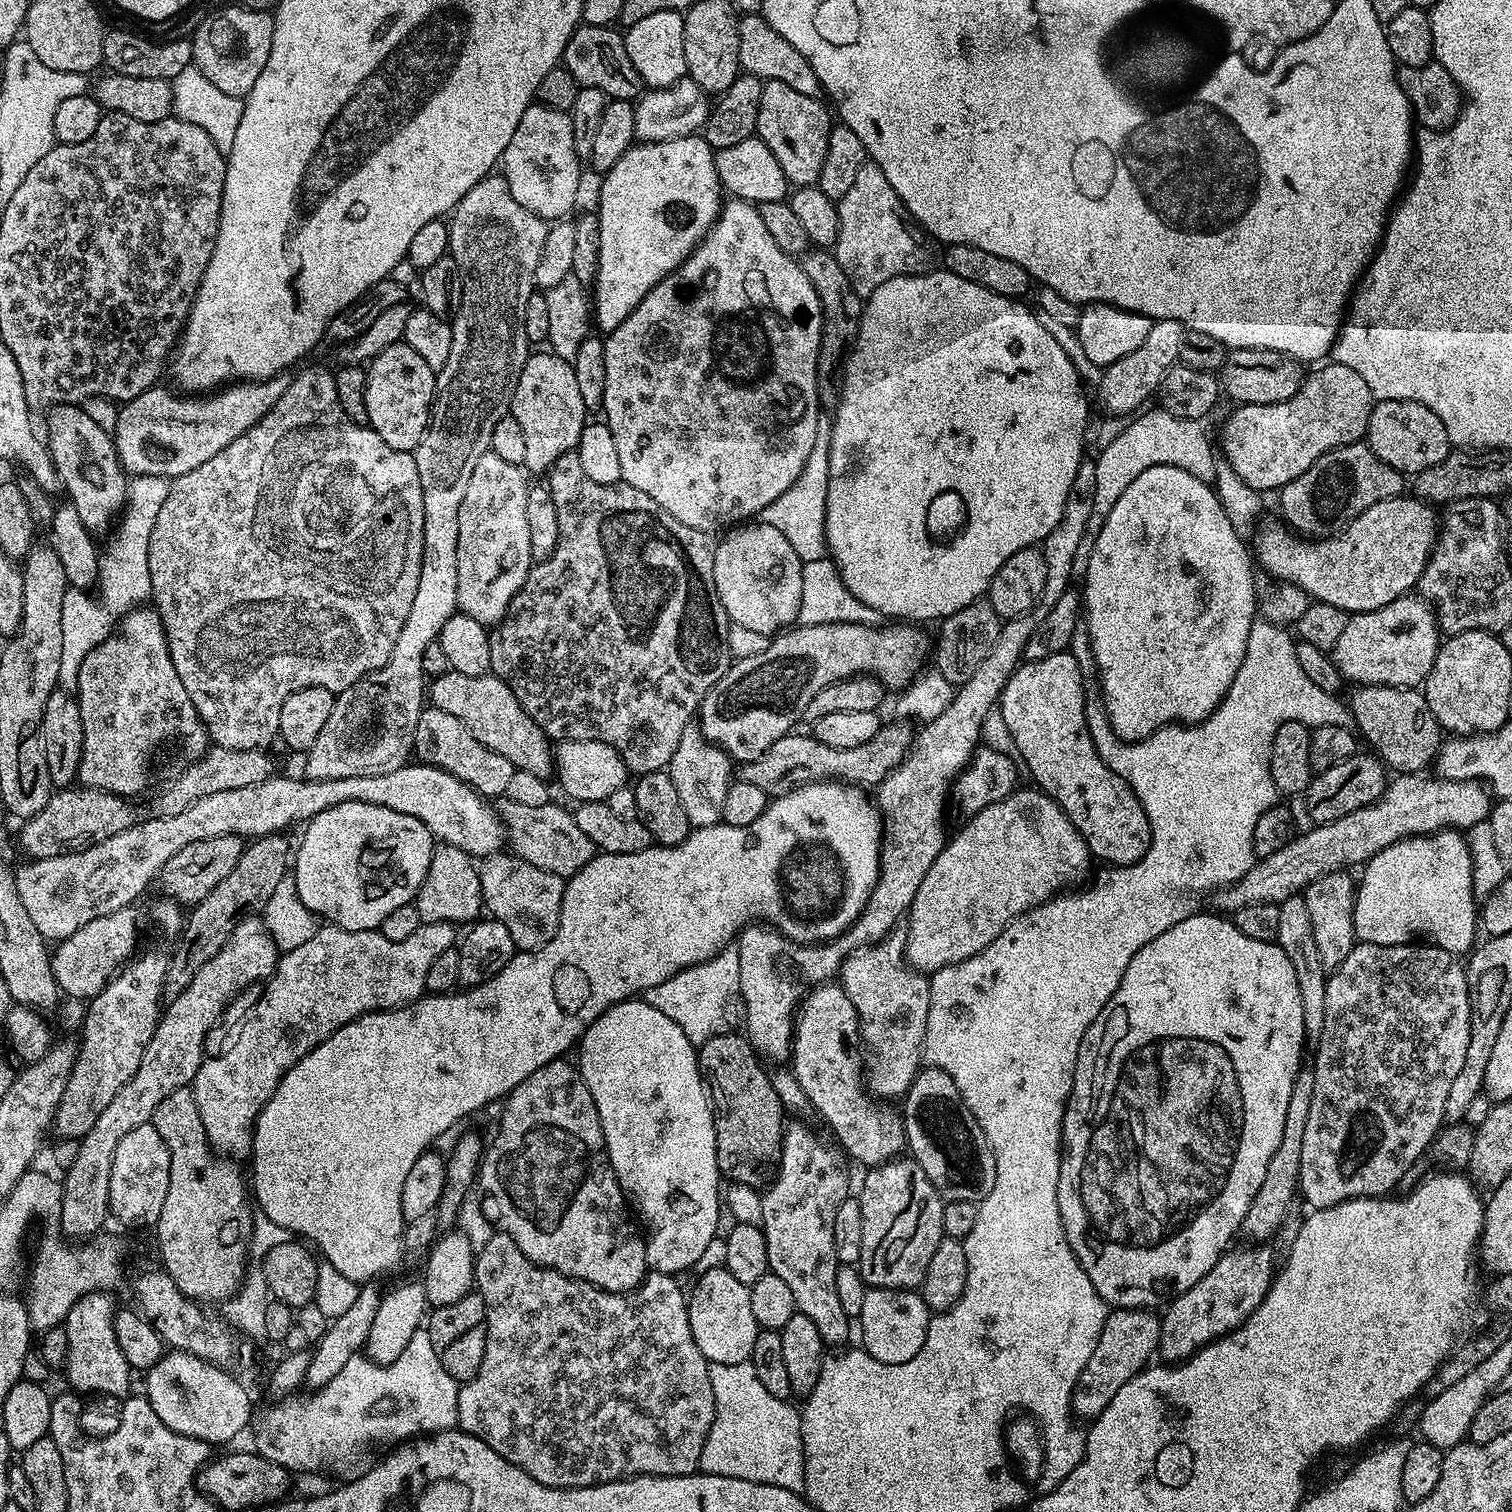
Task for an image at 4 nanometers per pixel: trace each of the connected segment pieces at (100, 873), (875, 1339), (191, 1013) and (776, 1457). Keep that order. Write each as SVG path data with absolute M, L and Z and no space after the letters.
M409 762L403 764L398 770L390 770L390 774L362 774L362 778L334 778L333 780L309 780L307 778L299 778L295 780L292 776L279 776L273 774L267 780L258 782L254 786L242 786L238 790L221 790L218 794L206 794L206 798L198 798L198 802L194 802L194 806L186 806L186 810L182 810L182 814L174 814L173 816L157 816L149 815L149 820L141 819L135 824L131 824L126 830L122 830L122 834L114 834L114 838L106 838L106 842L98 842L89 848L83 848L80 852L71 852L65 856L58 858L46 858L45 860L32 860L24 862L21 868L15 869L16 885L18 886L18 895L22 898L22 906L26 906L26 914L30 914L30 922L34 922L34 926L38 926L38 934L42 934L45 941L59 942L65 940L70 934L74 934L78 930L82 930L82 926L86 926L86 922L94 922L94 918L102 918L106 914L114 914L114 910L122 910L129 906L135 905L136 899L151 886L159 877L160 869L166 866L166 862L170 862L170 858L174 858L174 854L178 854L178 850L182 850L182 846L190 846L190 842L202 842L202 838L218 838L218 834L234 834L245 838L259 838L262 836L275 836L283 833L284 828L288 828L291 824L303 825L305 822L314 819L318 814L322 814L322 810L330 810L334 806L338 806L342 802L366 802L374 806L386 806L390 810L398 810L398 814L410 814L414 818L418 818L418 822L422 822L432 832L433 837L437 841L449 844L450 846L458 846L458 850L466 850L468 855L473 858L483 858L492 856L495 852L501 851L506 844L506 829L500 821L500 817L493 805L489 803L480 793L475 792L469 784L462 782L458 778L454 778L454 774L450 774L441 768L435 768L433 764L425 764L423 762Z
M869 1288L866 1303L862 1305L862 1314L858 1317L860 1336L864 1339L862 1347L879 1364L910 1362L910 1358L922 1350L922 1342L926 1342L929 1319L930 1310L919 1291L907 1288Z
M259 915L247 916L238 922L238 926L234 926L230 938L226 938L226 946L222 946L222 950L218 950L218 954L214 954L214 958L210 958L202 970L198 970L190 986L186 986L178 998L167 1001L142 1054L142 1062L138 1062L138 1070L134 1070L134 1078L130 1078L130 1082L126 1082L126 1086L114 1094L110 1106L98 1114L98 1119L87 1134L79 1137L75 1161L62 1172L64 1180L60 1184L58 1217L59 1231L65 1237L80 1242L103 1229L100 1227L104 1219L110 1216L110 1166L114 1150L118 1150L118 1142L122 1142L122 1138L126 1138L134 1126L149 1123L154 1110L158 1110L158 1102L162 1102L166 1094L174 1094L174 1090L191 1085L206 1059L204 1040L208 1032L221 1023L226 1007L240 991L267 981L277 968L278 949L274 938L270 938L270 930L266 930Z
M751 1362L743 1364L709 1363L710 1386L714 1390L716 1417L710 1426L706 1446L702 1446L699 1471L710 1476L742 1478L746 1482L773 1484L800 1494L804 1490L804 1443L800 1429L800 1412L791 1408L791 1403L774 1398L754 1370Z

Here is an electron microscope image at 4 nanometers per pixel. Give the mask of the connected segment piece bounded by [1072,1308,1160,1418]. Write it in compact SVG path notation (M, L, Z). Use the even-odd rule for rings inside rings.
M1117 1308L1109 1311L1106 1322L1102 1326L1102 1334L1098 1338L1098 1346L1094 1346L1094 1354L1090 1354L1090 1362L1078 1374L1078 1382L1072 1391L1072 1411L1077 1417L1095 1418L1110 1406L1110 1398L1130 1382L1139 1372L1143 1372L1148 1360L1160 1346L1160 1316L1147 1308Z

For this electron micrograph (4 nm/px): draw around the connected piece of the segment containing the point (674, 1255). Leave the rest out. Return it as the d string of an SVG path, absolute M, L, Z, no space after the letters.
M633 998L623 1000L620 1004L610 1006L602 1015L591 1024L584 1035L578 1041L578 1052L580 1048L580 1060L578 1067L586 1086L590 1090L590 1098L594 1098L594 1106L598 1110L598 1118L602 1122L602 1134L606 1142L606 1150L610 1158L610 1166L618 1178L618 1186L624 1192L625 1201L634 1209L635 1215L648 1227L646 1231L646 1258L648 1267L653 1272L666 1272L669 1274L681 1274L688 1272L698 1262L698 1257L706 1250L706 1245L715 1239L715 1226L718 1221L718 1210L722 1205L722 1177L718 1158L716 1157L716 1131L714 1130L714 1118L712 1117L712 1106L705 1077L700 1074L700 1061L698 1059L698 1048L682 1034L682 1026L674 1022L662 1010L648 1004L647 999Z

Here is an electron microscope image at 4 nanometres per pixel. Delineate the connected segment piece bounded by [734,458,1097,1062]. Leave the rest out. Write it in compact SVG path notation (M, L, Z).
M1086 458L1080 463L1078 474L1074 474L1074 486L1066 498L1064 517L1042 541L1042 551L1046 558L1046 586L1044 593L1040 596L1039 604L1024 616L1016 616L1013 620L1004 620L1001 623L998 642L994 642L990 654L982 658L978 670L974 670L972 677L955 689L955 696L952 697L951 703L942 710L942 714L927 721L921 727L924 729L920 728L915 733L912 747L909 748L904 761L875 789L874 803L879 808L884 821L884 838L880 842L880 873L878 882L859 918L841 936L829 940L826 944L796 944L792 940L787 940L775 928L765 926L760 922L749 924L735 941L734 947L738 950L738 978L740 979L738 996L739 999L744 999L744 1024L748 1027L746 1039L765 1061L784 1062L791 1057L794 1017L801 1000L808 995L809 991L818 984L829 983L839 973L840 965L843 964L845 958L852 955L858 948L868 948L871 944L882 942L889 934L897 931L899 924L896 923L899 920L901 923L907 917L908 910L914 902L914 894L918 894L918 886L922 886L922 878L926 878L926 870L934 866L934 858L938 858L938 854L945 846L944 807L949 807L952 783L971 762L973 754L981 743L981 732L986 716L999 705L1006 682L1015 674L1016 669L1024 660L1026 642L1030 640L1030 634L1034 634L1036 627L1046 618L1048 609L1054 606L1054 602L1058 602L1058 598L1062 598L1062 594L1069 591L1071 584L1068 583L1074 579L1074 554L1082 543L1082 534L1086 534L1086 522L1090 522L1090 514L1094 506L1096 470L1097 465L1093 461L1091 464L1091 459Z

